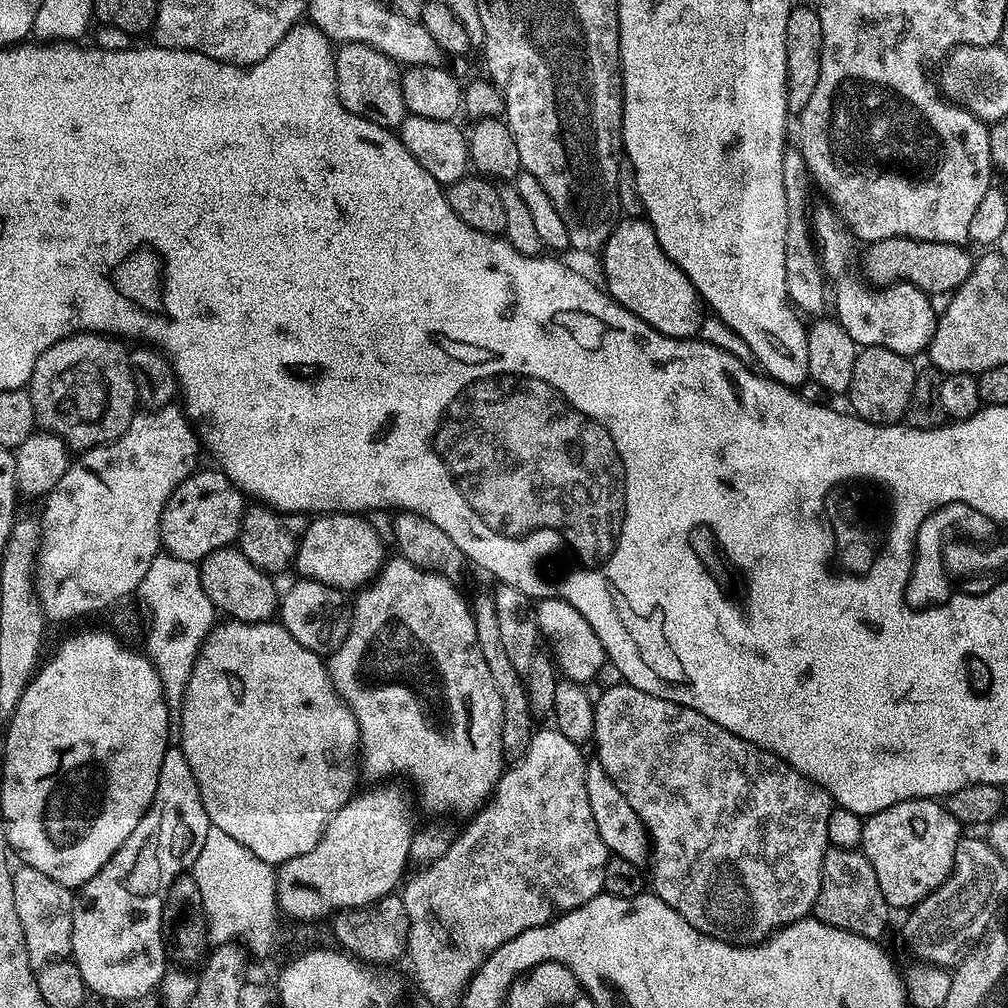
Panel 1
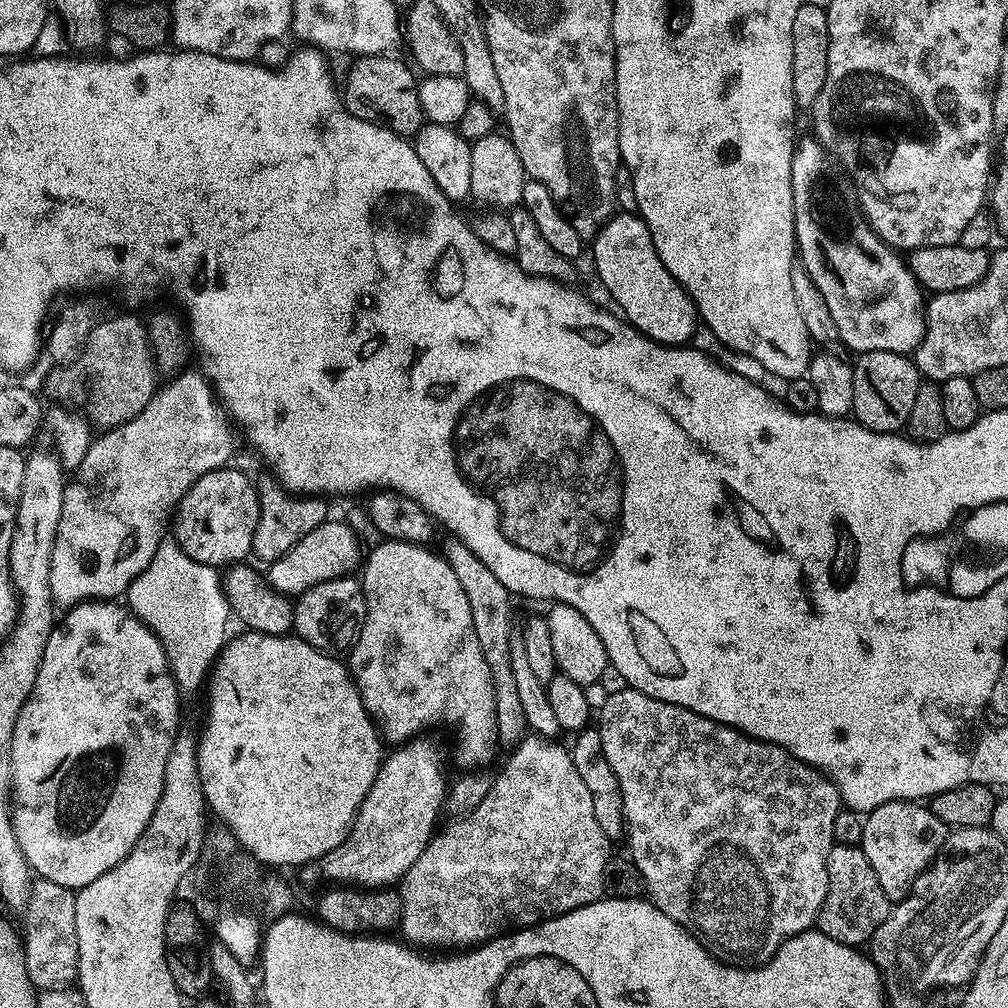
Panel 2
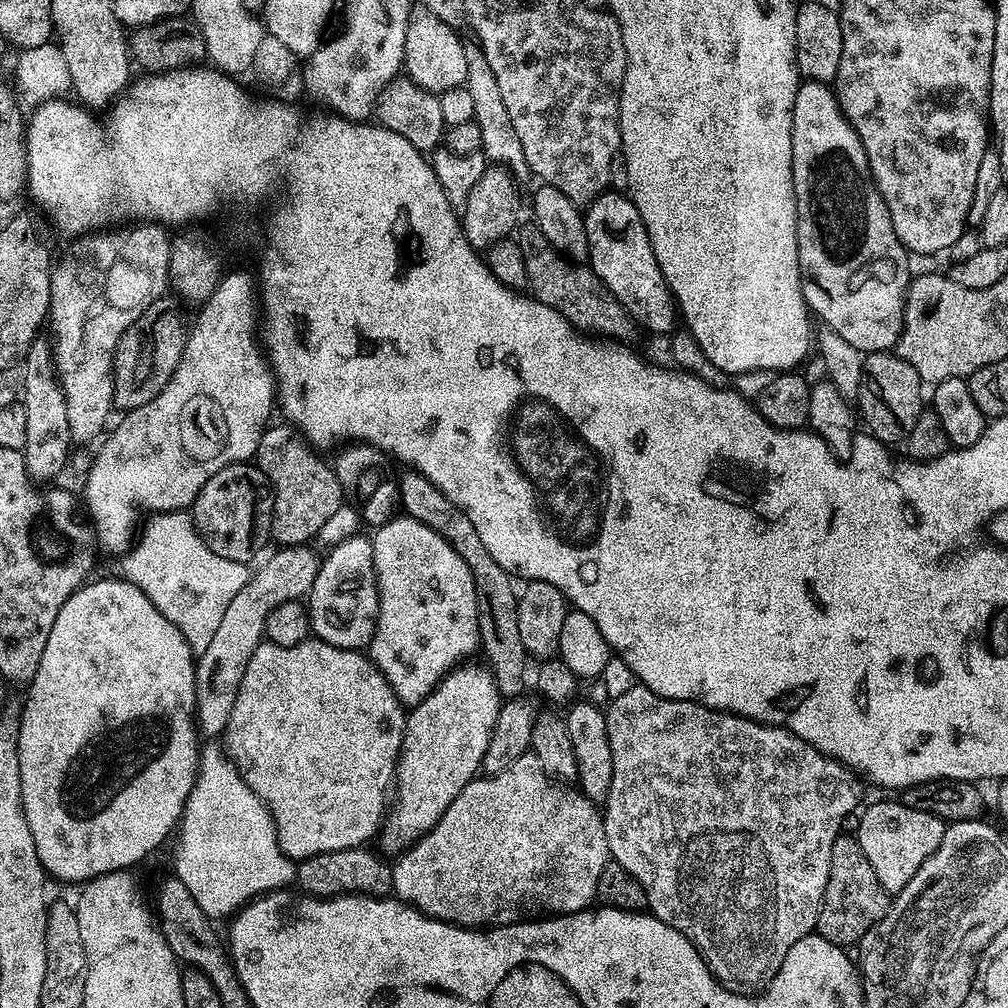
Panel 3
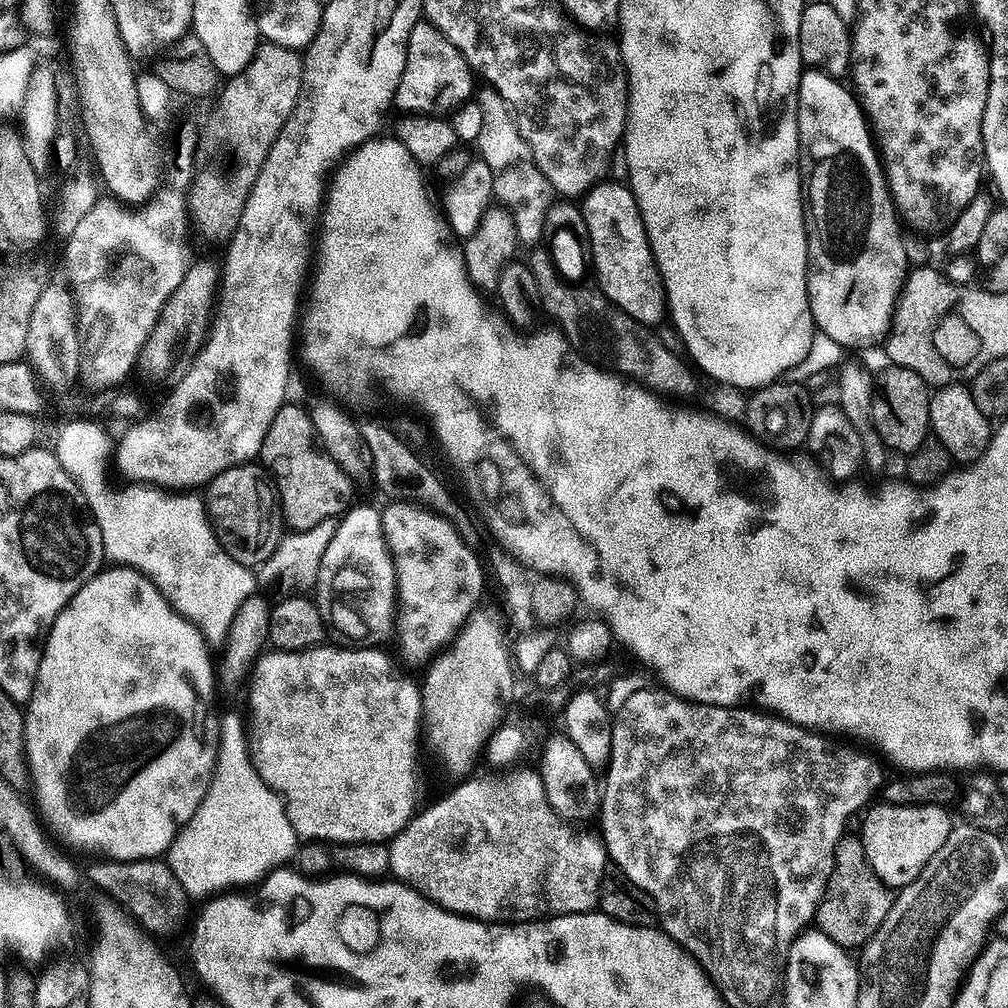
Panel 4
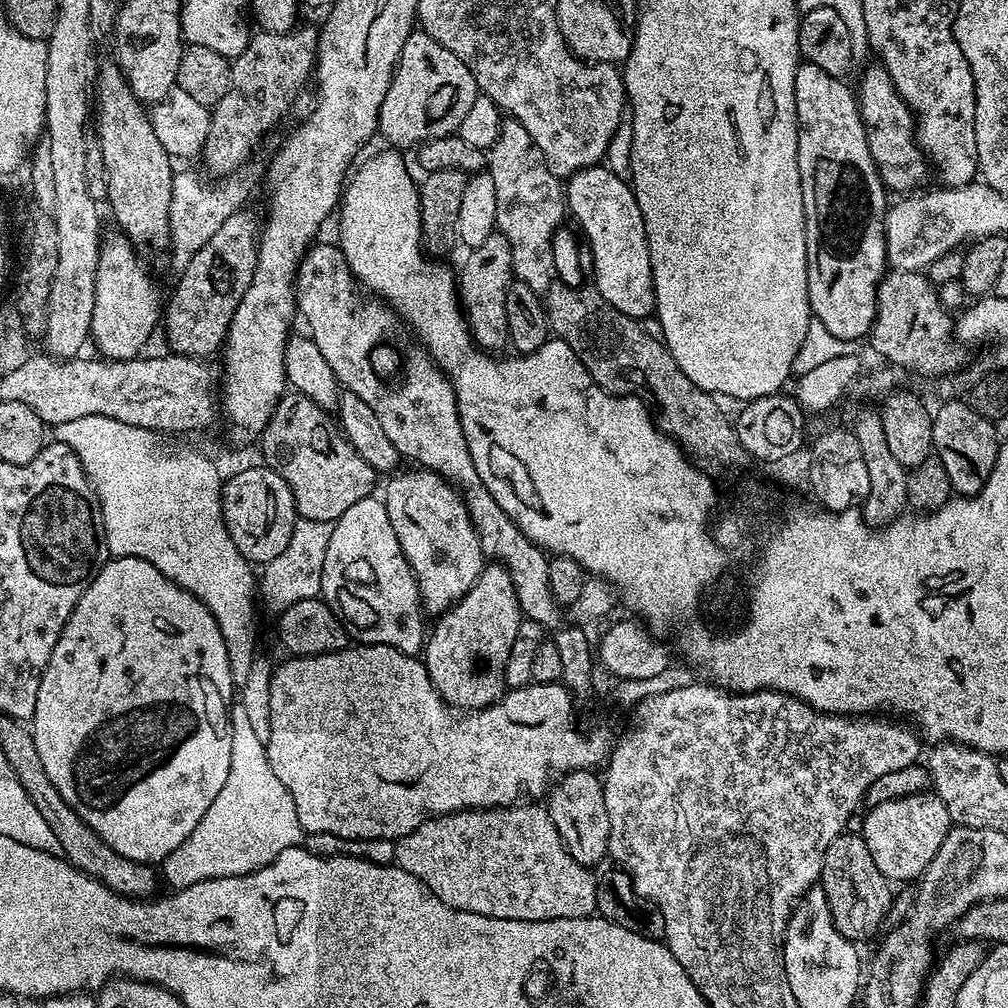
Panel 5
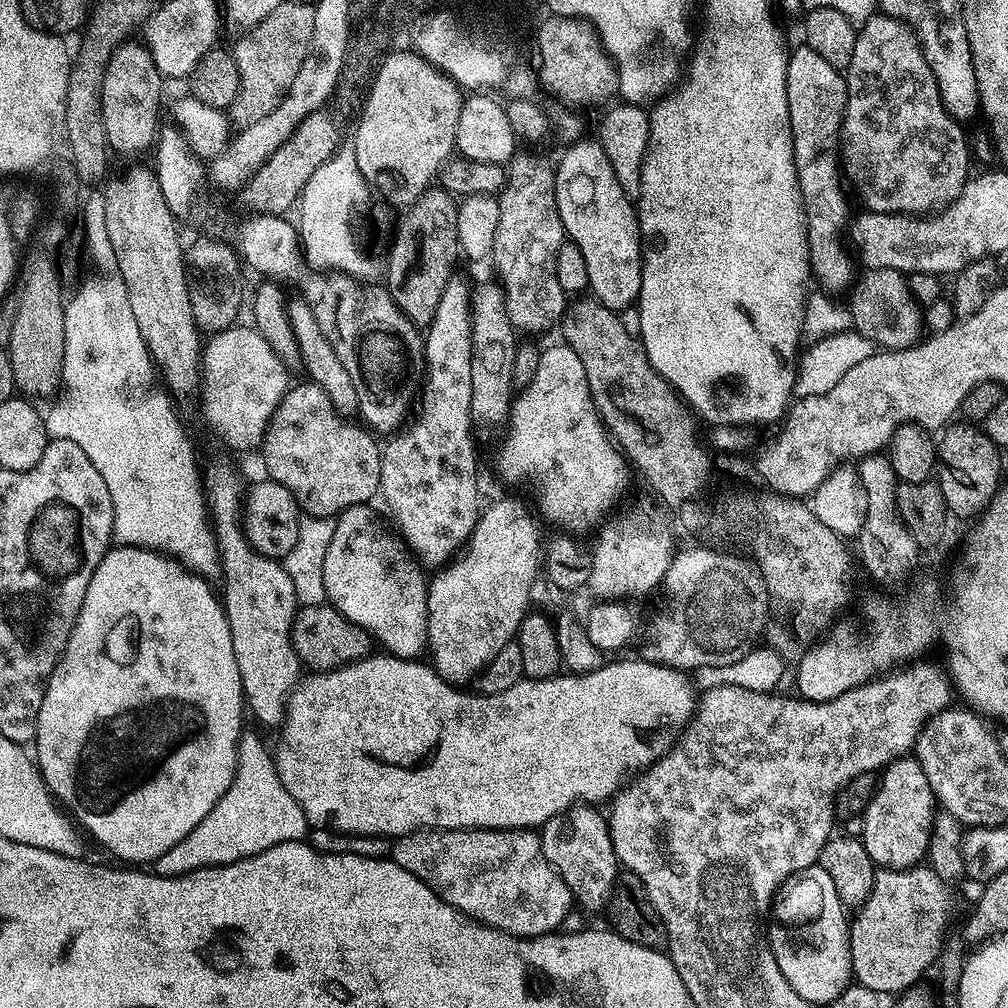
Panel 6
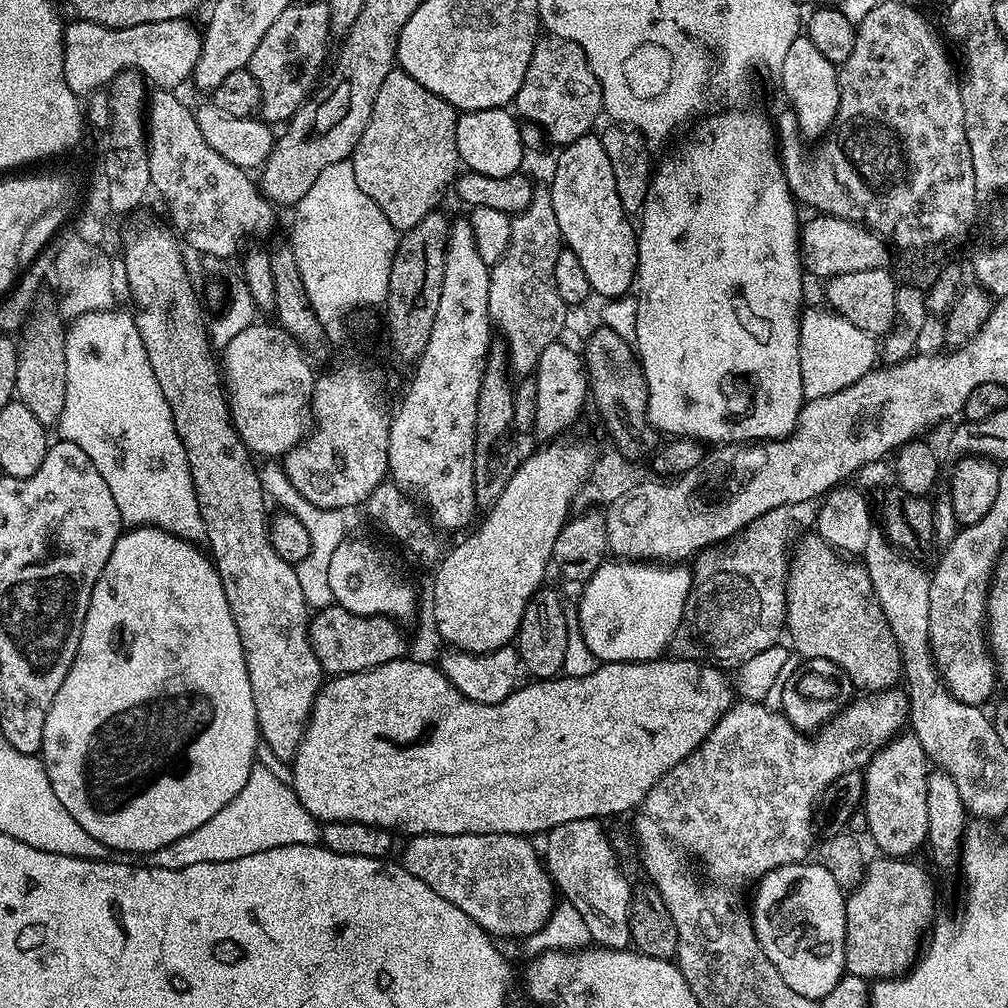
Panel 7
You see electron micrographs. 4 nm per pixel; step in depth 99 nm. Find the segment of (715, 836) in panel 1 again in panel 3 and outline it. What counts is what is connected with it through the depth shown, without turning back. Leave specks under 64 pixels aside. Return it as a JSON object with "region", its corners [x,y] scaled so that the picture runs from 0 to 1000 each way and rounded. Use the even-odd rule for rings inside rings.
{"region":[[[638,681],[621,685],[621,688],[617,688],[617,692],[609,692],[605,695],[601,702],[601,724],[605,732],[605,748],[609,752],[609,776],[605,776],[603,796],[597,806],[604,850],[606,850],[610,856],[617,858],[625,867],[629,867],[629,871],[633,871],[637,883],[641,883],[641,891],[643,892],[642,904],[646,906],[646,908],[653,910],[657,915],[661,915],[661,919],[669,919],[669,923],[673,923],[678,927],[694,944],[694,949],[702,955],[707,968],[709,968],[718,979],[723,980],[725,984],[734,984],[737,988],[749,988],[757,984],[768,970],[770,963],[776,958],[780,946],[784,946],[784,938],[788,938],[788,935],[792,935],[796,931],[805,929],[810,925],[810,912],[813,906],[813,896],[817,890],[819,875],[823,871],[823,843],[827,843],[827,835],[835,828],[833,822],[835,813],[839,812],[840,809],[848,807],[851,802],[849,801],[850,771],[844,762],[840,762],[837,758],[832,758],[830,754],[825,754],[821,750],[816,750],[811,742],[804,740],[799,734],[792,732],[788,727],[781,726],[779,722],[767,722],[765,718],[754,718],[750,714],[741,714],[735,710],[730,710],[727,706],[713,706],[707,702],[701,702],[700,700],[691,698],[689,694],[666,694],[665,692],[657,692]]]}

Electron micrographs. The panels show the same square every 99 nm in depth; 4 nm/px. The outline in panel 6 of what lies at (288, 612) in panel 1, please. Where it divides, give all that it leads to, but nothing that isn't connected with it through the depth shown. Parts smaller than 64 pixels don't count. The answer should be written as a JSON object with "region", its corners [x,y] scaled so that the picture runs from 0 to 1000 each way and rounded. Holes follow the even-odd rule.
{"region":[[[352,500],[349,503],[341,505],[332,515],[333,522],[329,537],[325,541],[323,553],[321,553],[320,577],[324,596],[333,603],[345,616],[352,620],[359,621],[376,640],[377,638],[386,650],[399,652],[401,655],[414,654],[421,647],[425,637],[426,627],[426,609],[425,609],[425,573],[421,571],[420,563],[412,553],[407,551],[406,545],[401,538],[390,528],[390,530],[379,520],[378,514],[374,508],[365,500]]]}

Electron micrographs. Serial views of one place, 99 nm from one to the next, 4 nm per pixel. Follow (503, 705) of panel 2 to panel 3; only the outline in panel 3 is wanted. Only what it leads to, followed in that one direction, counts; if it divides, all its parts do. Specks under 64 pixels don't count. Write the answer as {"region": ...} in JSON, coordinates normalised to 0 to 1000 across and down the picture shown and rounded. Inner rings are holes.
{"region":[[[401,466],[401,469],[396,469],[395,479],[397,482],[397,500],[404,512],[427,522],[427,526],[431,526],[436,532],[442,534],[442,538],[446,538],[446,542],[450,542],[450,546],[454,546],[454,554],[458,554],[458,558],[462,558],[462,562],[466,562],[472,582],[478,651],[480,647],[481,653],[484,654],[482,656],[483,662],[488,668],[497,691],[515,691],[519,688],[516,686],[520,683],[520,666],[524,663],[526,652],[518,641],[517,631],[514,630],[514,605],[512,604],[514,583],[513,580],[508,580],[509,572],[498,562],[494,562],[494,558],[490,558],[490,553],[486,551],[486,546],[482,546],[478,534],[474,534],[474,526],[470,526],[470,518],[466,518],[464,511],[454,502],[450,502],[450,498],[446,498],[446,494],[442,494],[442,490],[438,490],[422,472],[412,466]]]}

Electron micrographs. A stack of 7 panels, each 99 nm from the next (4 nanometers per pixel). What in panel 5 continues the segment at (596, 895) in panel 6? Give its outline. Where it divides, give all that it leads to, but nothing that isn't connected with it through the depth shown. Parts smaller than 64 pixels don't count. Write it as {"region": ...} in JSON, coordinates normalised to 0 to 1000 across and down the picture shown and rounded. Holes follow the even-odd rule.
{"region":[[[587,764],[561,766],[547,779],[542,790],[544,811],[554,823],[556,834],[565,847],[565,851],[580,859],[591,859],[598,849],[604,848],[605,808],[601,808],[599,779],[596,771],[590,770],[591,768]]]}

